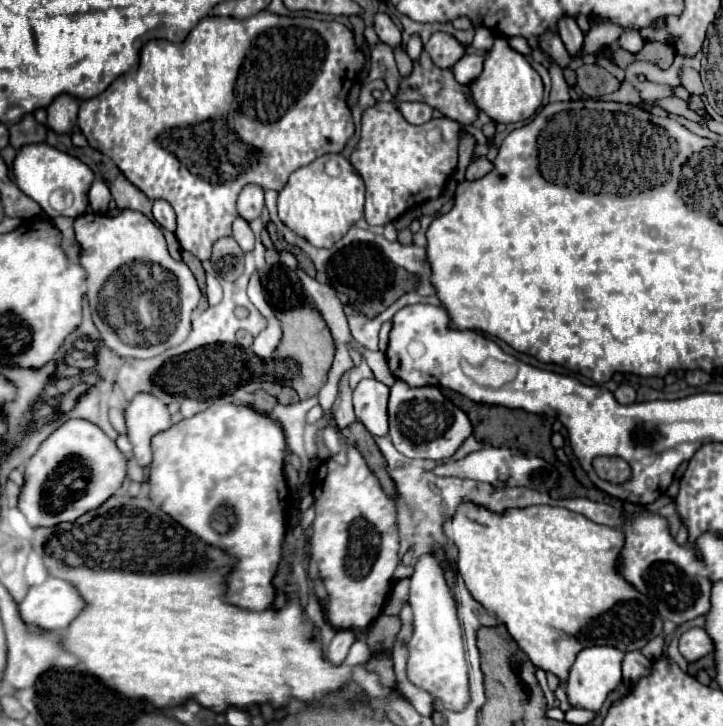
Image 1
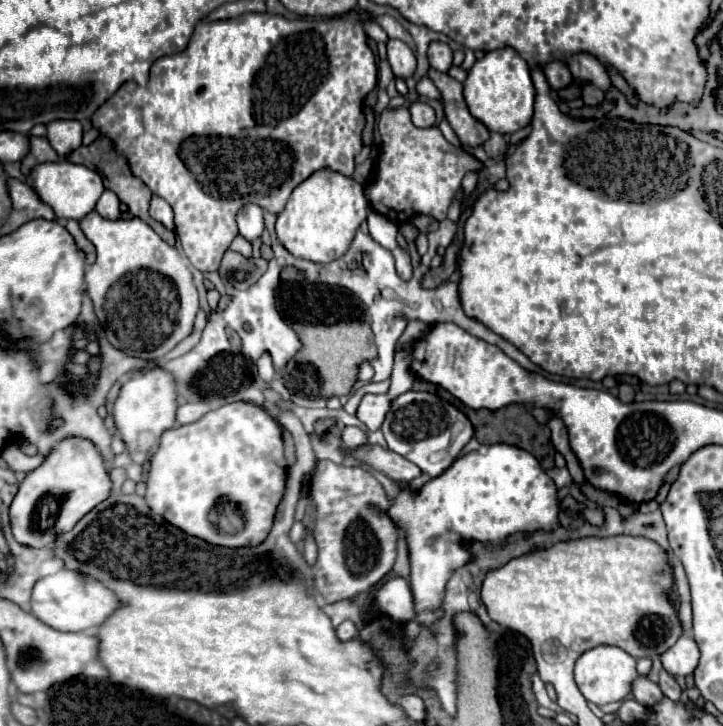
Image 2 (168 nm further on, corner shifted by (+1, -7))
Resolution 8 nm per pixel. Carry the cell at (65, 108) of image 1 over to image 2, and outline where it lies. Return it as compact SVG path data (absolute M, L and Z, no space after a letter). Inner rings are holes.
M52 121L48 123L46 137L60 159L64 159L68 153L82 145L82 125L78 121Z

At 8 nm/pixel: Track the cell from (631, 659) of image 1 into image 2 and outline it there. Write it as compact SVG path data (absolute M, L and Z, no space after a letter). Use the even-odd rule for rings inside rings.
M638 677L638 679L632 683L632 693L634 693L636 701L642 703L642 705L646 705L646 707L652 707L654 703L658 703L658 701L664 699L662 689L660 689L656 683L648 681L646 677Z

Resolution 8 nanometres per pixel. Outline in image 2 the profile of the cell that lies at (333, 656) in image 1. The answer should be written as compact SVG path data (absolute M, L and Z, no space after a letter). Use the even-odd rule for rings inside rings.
M342 621L342 623L338 625L336 633L338 633L338 637L340 637L342 641L348 641L348 639L354 639L354 637L358 635L358 629L356 629L356 625L354 625L352 621Z

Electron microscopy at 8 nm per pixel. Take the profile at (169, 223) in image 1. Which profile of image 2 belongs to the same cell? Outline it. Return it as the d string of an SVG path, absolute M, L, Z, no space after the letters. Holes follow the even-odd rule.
M158 195L152 197L152 201L150 201L150 215L156 221L164 223L168 229L174 231L174 215L172 215L172 209L170 209L170 205L162 197L158 197Z

